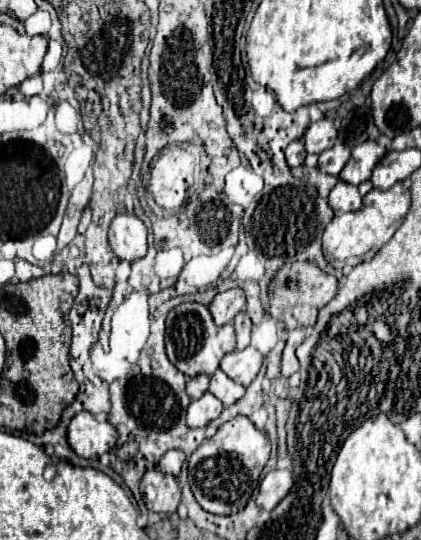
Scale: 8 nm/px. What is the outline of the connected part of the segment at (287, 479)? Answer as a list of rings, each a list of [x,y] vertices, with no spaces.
[[[275,469],[271,473],[265,475],[265,479],[259,483],[259,495],[257,495],[257,503],[261,509],[275,509],[285,497],[287,493],[293,489],[295,481],[293,481],[293,473],[289,469]]]

